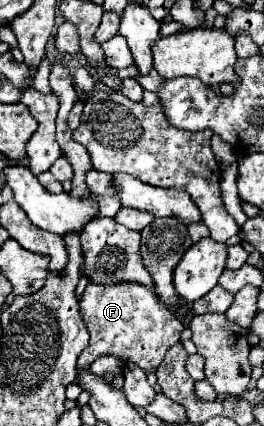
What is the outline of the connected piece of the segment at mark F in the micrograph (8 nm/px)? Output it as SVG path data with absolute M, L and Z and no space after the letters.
M108 281L104 285L88 283L80 299L80 315L90 333L90 345L78 357L80 365L92 365L100 355L116 355L124 363L132 361L146 373L156 371L166 351L180 341L184 323L170 309L158 305L158 297L144 285L130 281Z

